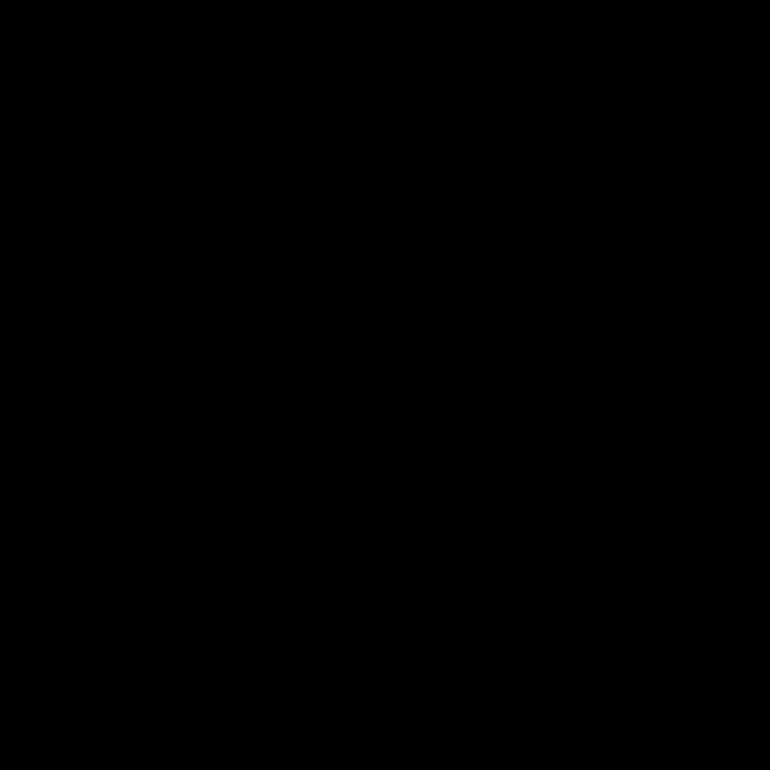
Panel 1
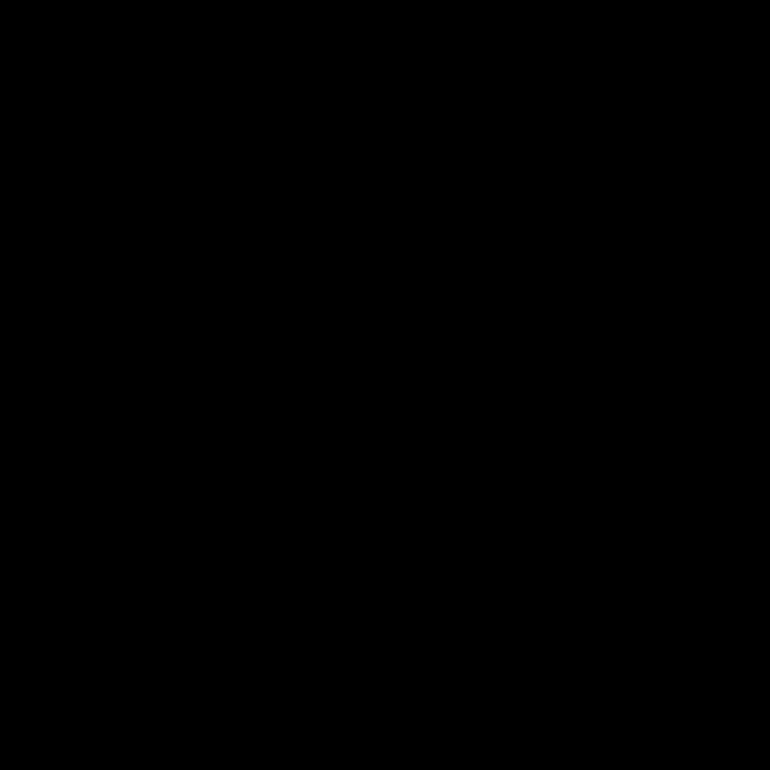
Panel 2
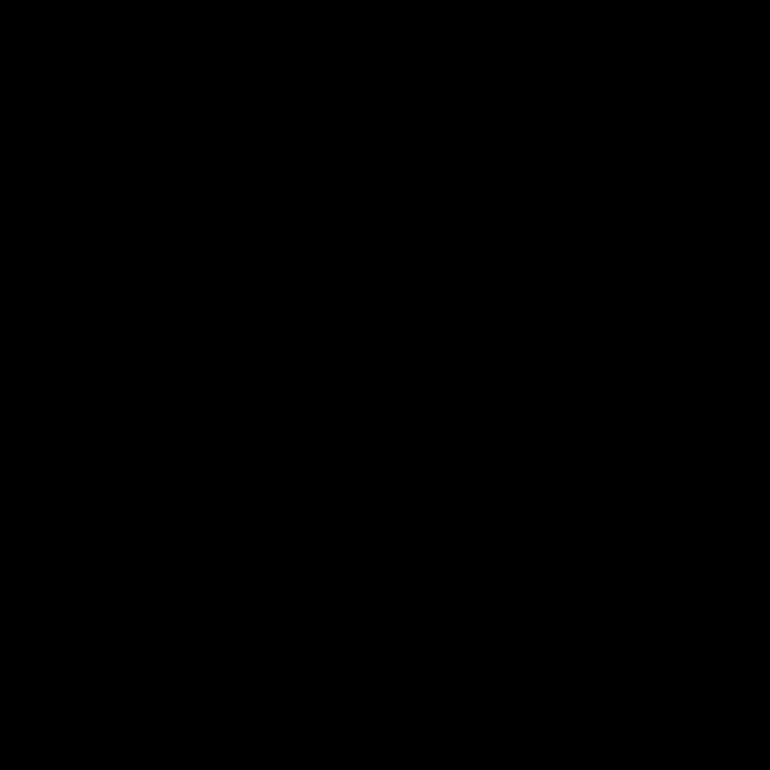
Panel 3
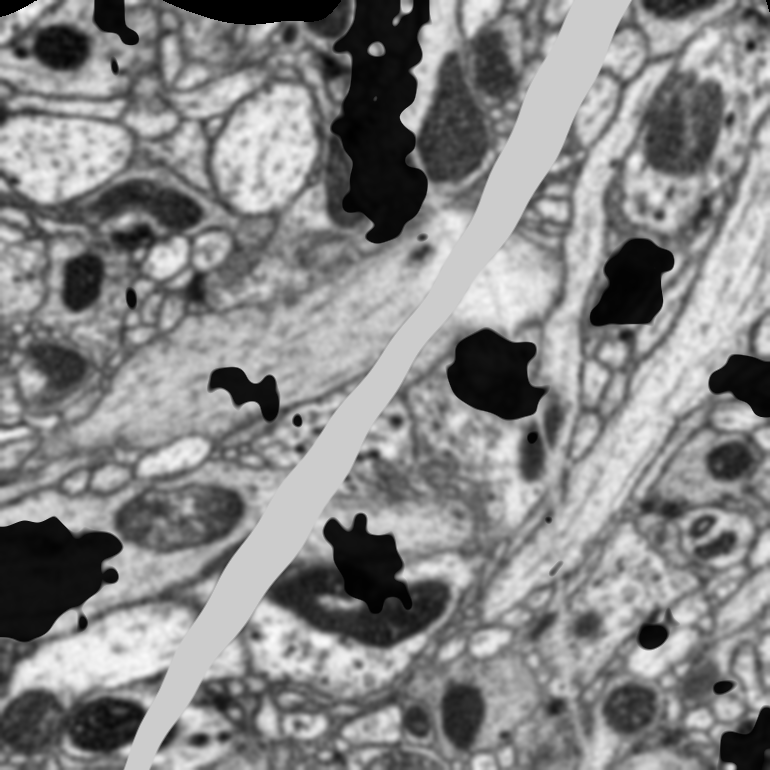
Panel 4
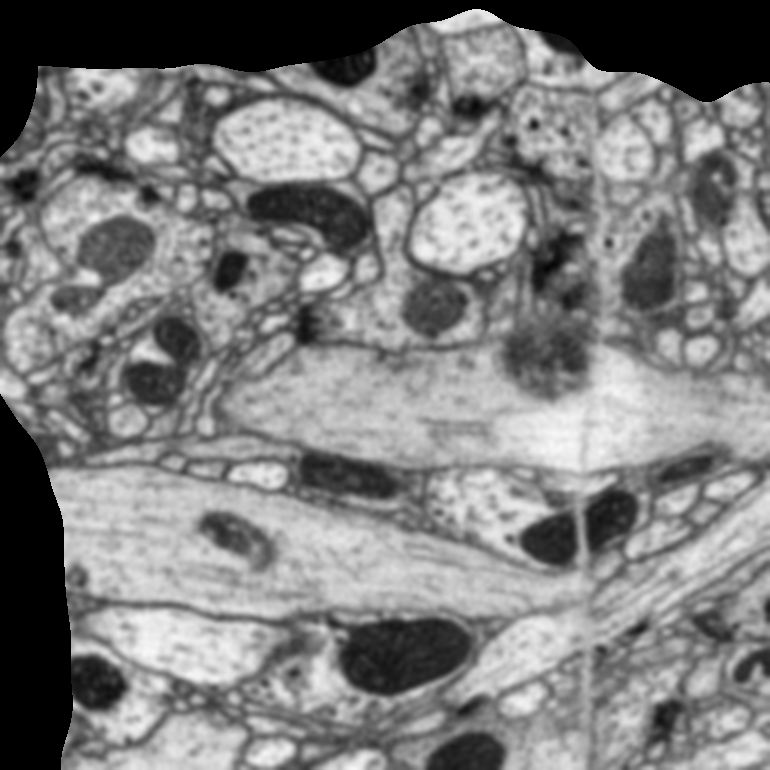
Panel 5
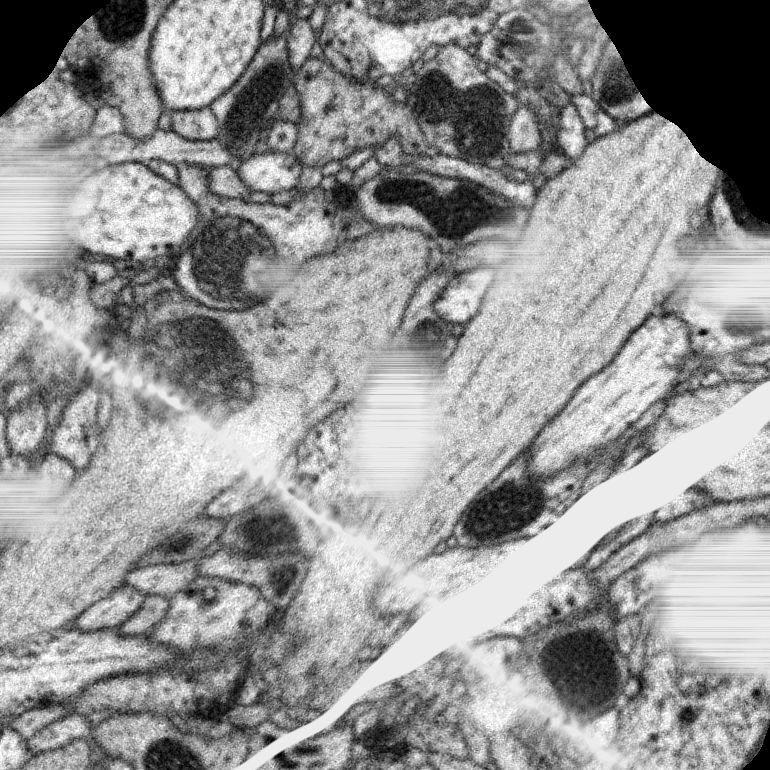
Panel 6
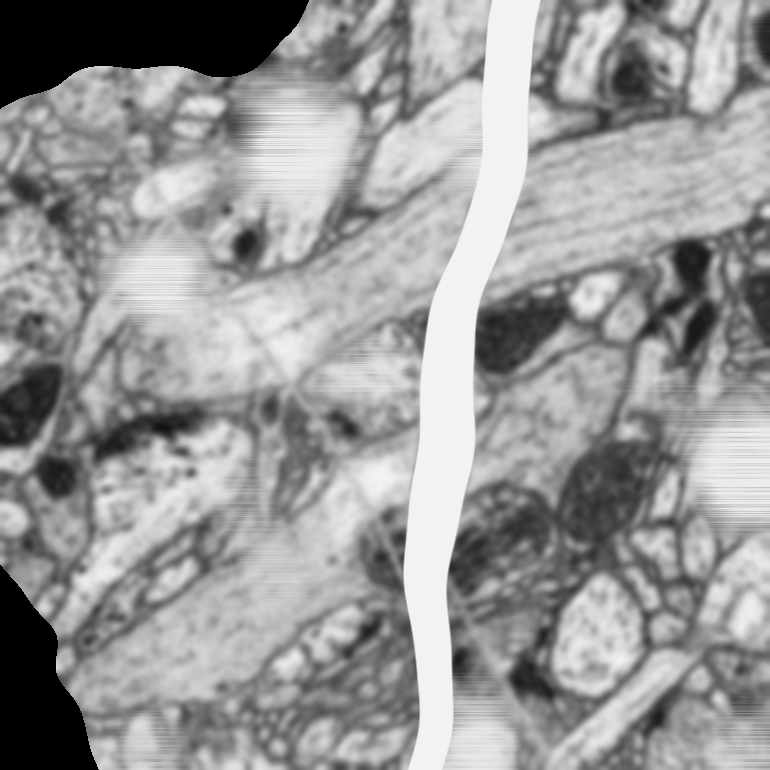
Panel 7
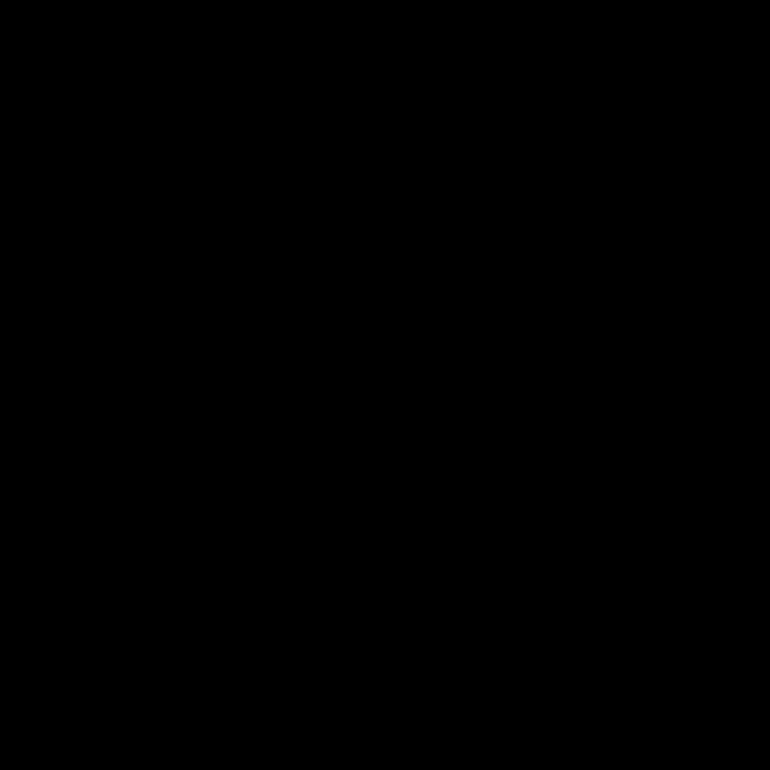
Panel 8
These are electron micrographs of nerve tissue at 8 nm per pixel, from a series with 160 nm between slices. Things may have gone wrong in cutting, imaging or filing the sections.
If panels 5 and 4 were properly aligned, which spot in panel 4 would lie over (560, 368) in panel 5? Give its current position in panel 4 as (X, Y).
(413, 230)

